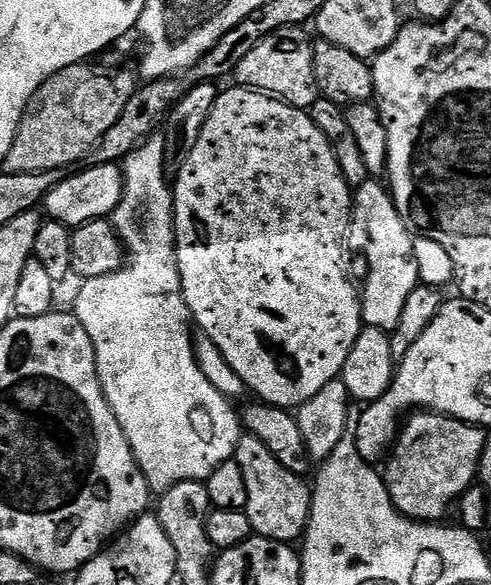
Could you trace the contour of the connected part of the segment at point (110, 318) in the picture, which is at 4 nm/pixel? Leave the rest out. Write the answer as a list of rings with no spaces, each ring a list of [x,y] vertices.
[[[150,136],[146,138],[141,145],[137,146],[123,159],[123,165],[121,166],[123,196],[121,202],[113,209],[111,221],[114,230],[121,237],[128,265],[116,270],[114,274],[88,279],[82,285],[85,287],[77,294],[77,307],[75,307],[79,324],[83,324],[83,328],[87,328],[87,336],[91,336],[93,341],[95,356],[97,357],[97,375],[101,381],[103,392],[107,396],[107,404],[111,404],[111,412],[115,412],[115,420],[119,420],[119,424],[131,444],[135,460],[147,480],[150,491],[153,492],[164,492],[180,482],[205,482],[211,476],[211,472],[215,472],[215,468],[219,468],[219,464],[230,461],[236,455],[237,445],[243,433],[242,419],[239,417],[238,411],[237,414],[233,411],[234,403],[221,395],[215,388],[215,384],[211,384],[211,380],[207,380],[207,376],[203,376],[203,372],[197,363],[195,334],[191,329],[189,309],[185,303],[185,298],[181,294],[181,277],[177,267],[177,241],[173,235],[173,192],[170,179],[165,179],[165,173],[167,173],[167,167],[165,165],[164,137]]]

